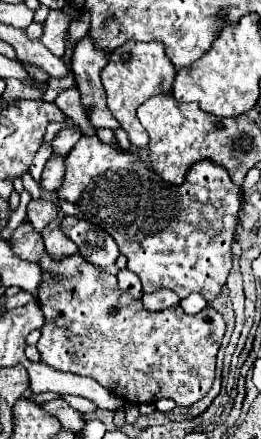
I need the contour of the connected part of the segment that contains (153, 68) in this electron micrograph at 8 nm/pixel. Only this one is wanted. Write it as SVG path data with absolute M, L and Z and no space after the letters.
M126 41L120 45L108 59L108 65L102 69L102 85L108 95L108 109L118 119L122 129L128 133L130 143L134 147L148 145L148 133L136 117L136 109L154 95L166 95L172 91L172 83L176 77L176 69L164 53L164 45L158 41L140 43L140 41Z

